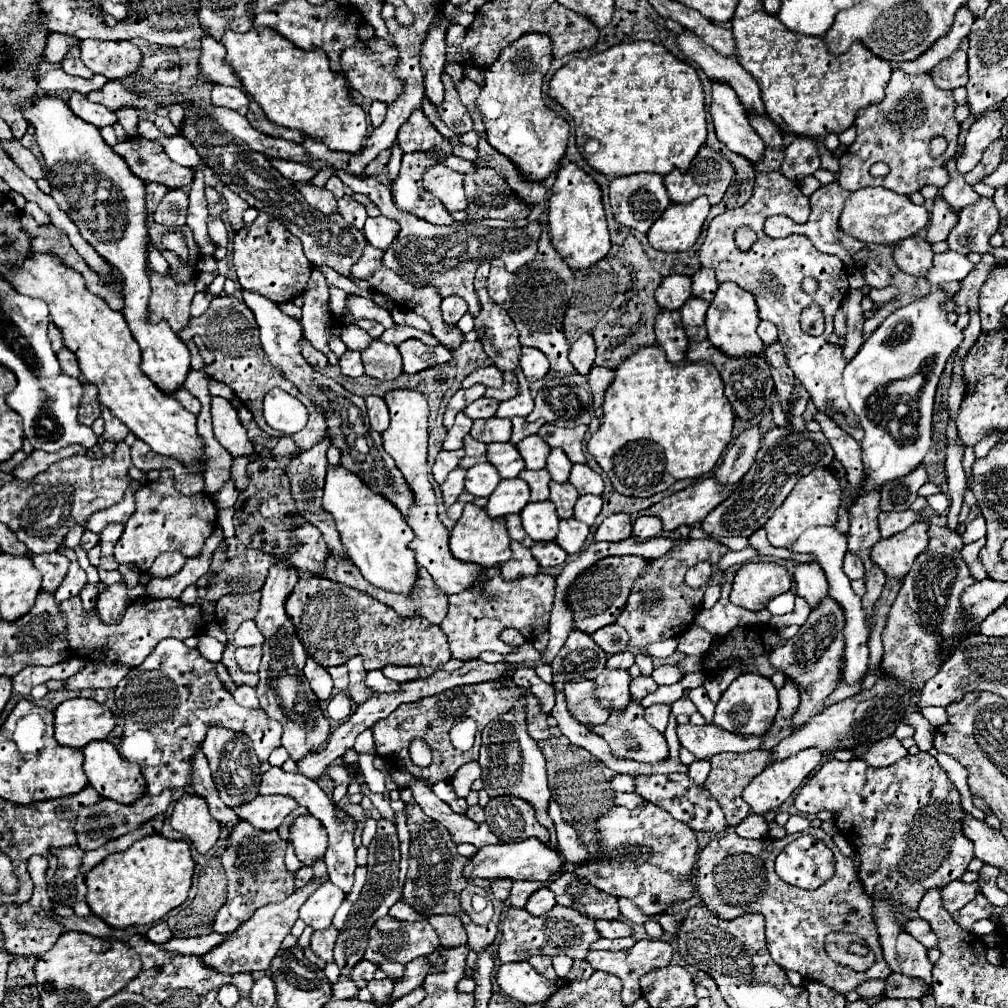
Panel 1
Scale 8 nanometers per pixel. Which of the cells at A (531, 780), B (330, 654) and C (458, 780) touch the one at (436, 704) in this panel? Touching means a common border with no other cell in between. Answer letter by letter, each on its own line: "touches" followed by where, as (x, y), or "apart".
A: touches (525, 714)
B: apart
C: touches (460, 766)

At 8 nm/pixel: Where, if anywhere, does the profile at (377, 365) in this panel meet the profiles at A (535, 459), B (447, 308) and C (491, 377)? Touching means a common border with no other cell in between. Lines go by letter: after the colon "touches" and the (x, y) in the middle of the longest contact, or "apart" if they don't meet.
A: apart
B: apart
C: apart

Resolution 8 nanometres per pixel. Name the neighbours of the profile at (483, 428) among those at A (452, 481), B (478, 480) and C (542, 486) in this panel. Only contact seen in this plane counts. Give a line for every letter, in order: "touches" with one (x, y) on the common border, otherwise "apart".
A: apart
B: apart
C: apart

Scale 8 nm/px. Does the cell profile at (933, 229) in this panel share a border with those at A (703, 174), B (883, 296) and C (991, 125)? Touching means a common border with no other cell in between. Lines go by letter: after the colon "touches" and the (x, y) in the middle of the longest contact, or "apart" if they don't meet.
A: apart
B: apart
C: apart

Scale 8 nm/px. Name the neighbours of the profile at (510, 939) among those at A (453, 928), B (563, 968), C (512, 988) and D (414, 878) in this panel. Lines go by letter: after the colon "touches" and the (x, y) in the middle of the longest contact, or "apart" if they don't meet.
A: apart
B: touches (564, 955)
C: touches (515, 961)
D: touches (499, 922)

